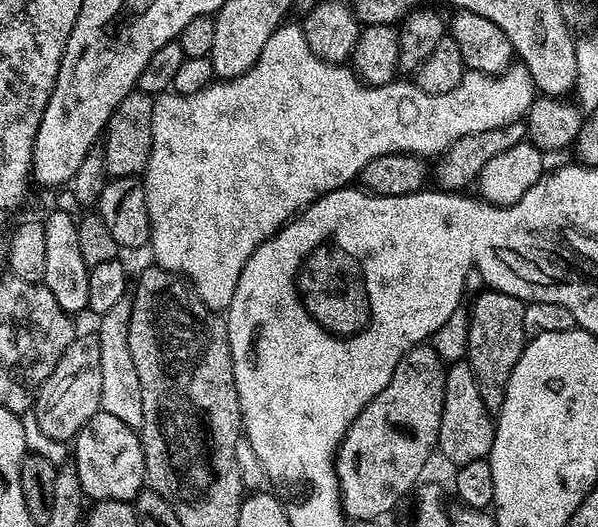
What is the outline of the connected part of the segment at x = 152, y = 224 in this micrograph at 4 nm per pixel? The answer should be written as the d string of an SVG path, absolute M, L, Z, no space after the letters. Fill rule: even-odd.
M283 24L278 30L271 32L271 40L267 40L259 60L243 76L214 81L213 85L203 88L203 92L195 92L195 96L166 92L153 98L151 156L143 175L149 213L149 246L151 251L153 250L152 261L173 274L184 276L189 285L197 289L198 296L218 312L228 310L231 296L235 296L235 284L239 284L239 272L243 272L243 264L251 260L255 248L259 248L282 226L292 222L315 199L350 185L360 175L361 170L367 168L367 164L371 164L371 160L388 154L415 154L429 160L429 157L432 159L444 154L451 144L455 144L455 140L463 136L471 136L475 132L488 132L490 128L503 128L512 122L522 121L533 106L535 87L531 80L531 72L527 72L527 68L520 64L510 65L500 76L470 70L462 76L461 83L446 94L428 94L409 80L394 80L382 86L369 86L362 82L348 65L319 60L319 56L311 52L307 36L303 36L300 25L289 25Z

